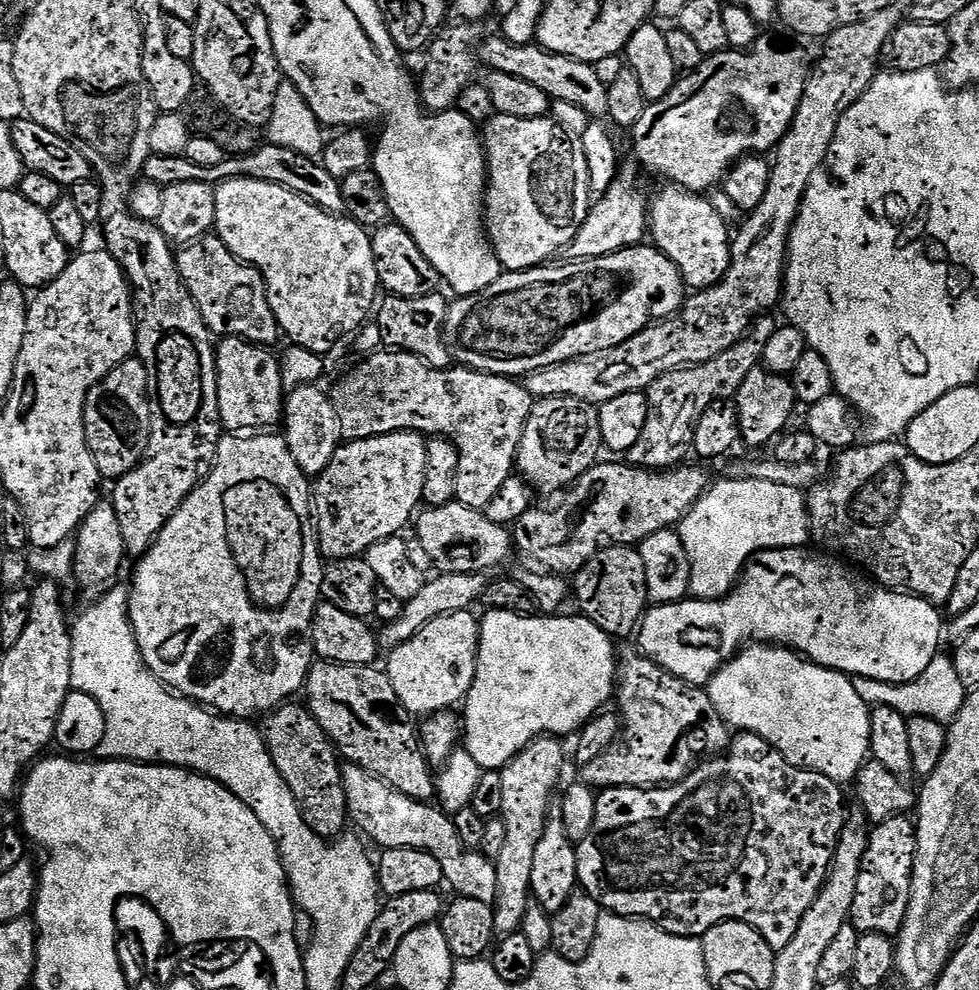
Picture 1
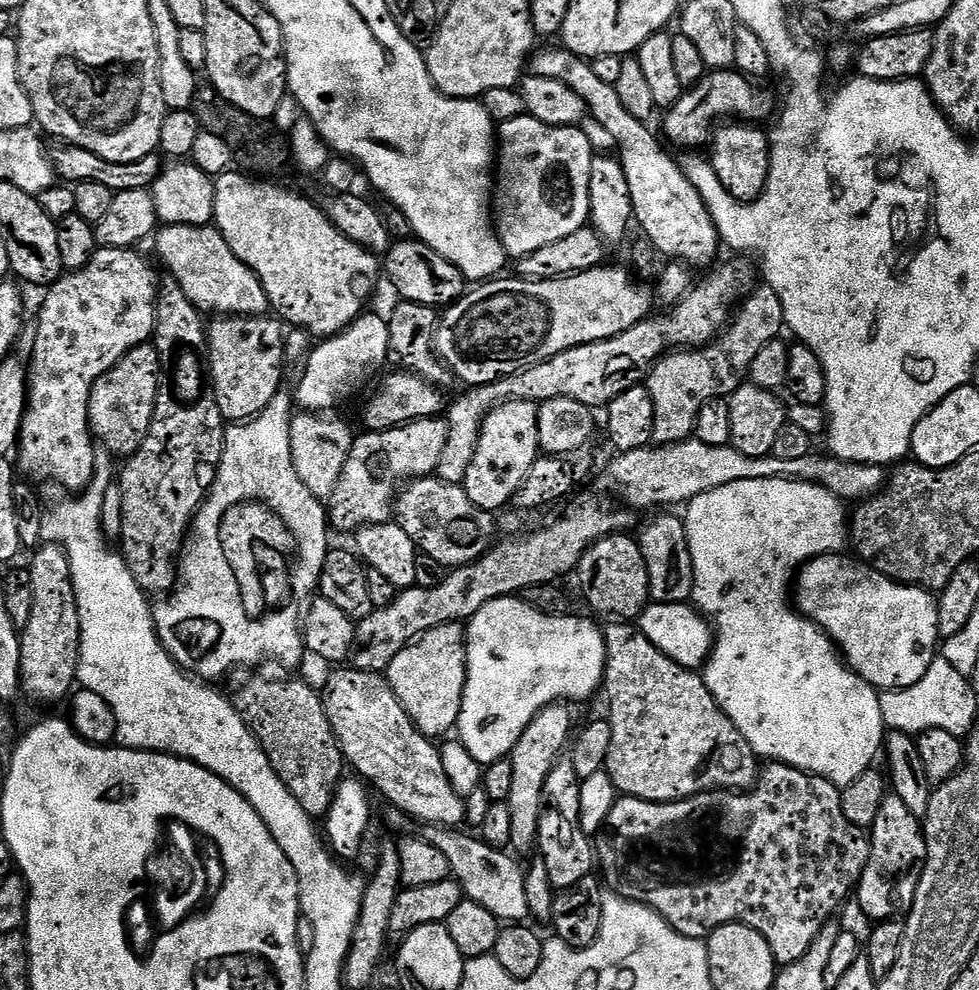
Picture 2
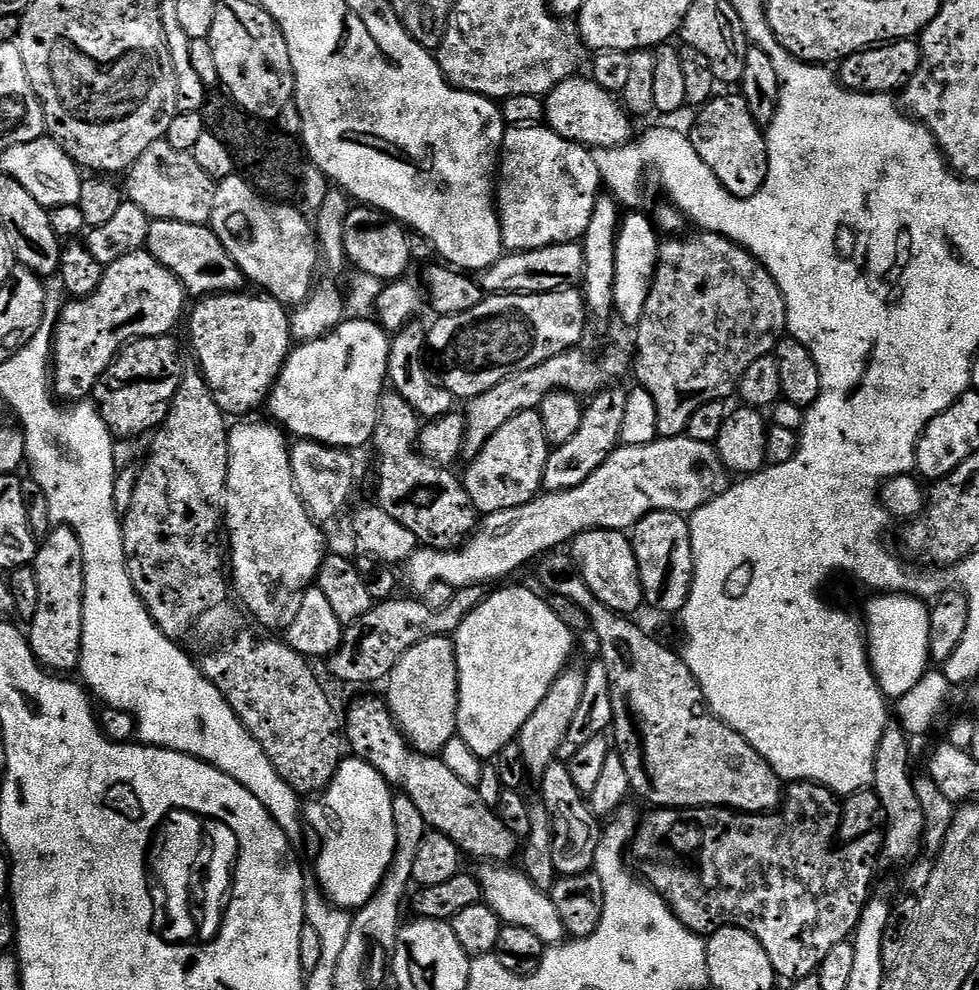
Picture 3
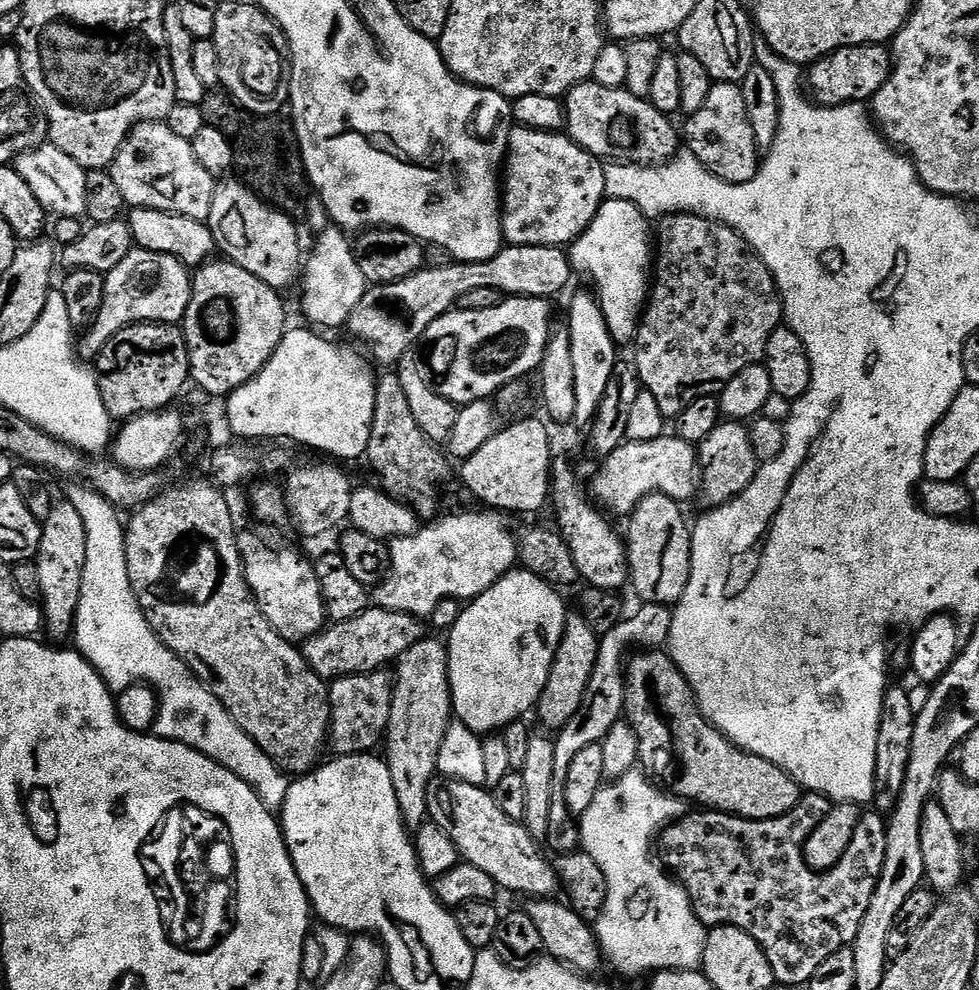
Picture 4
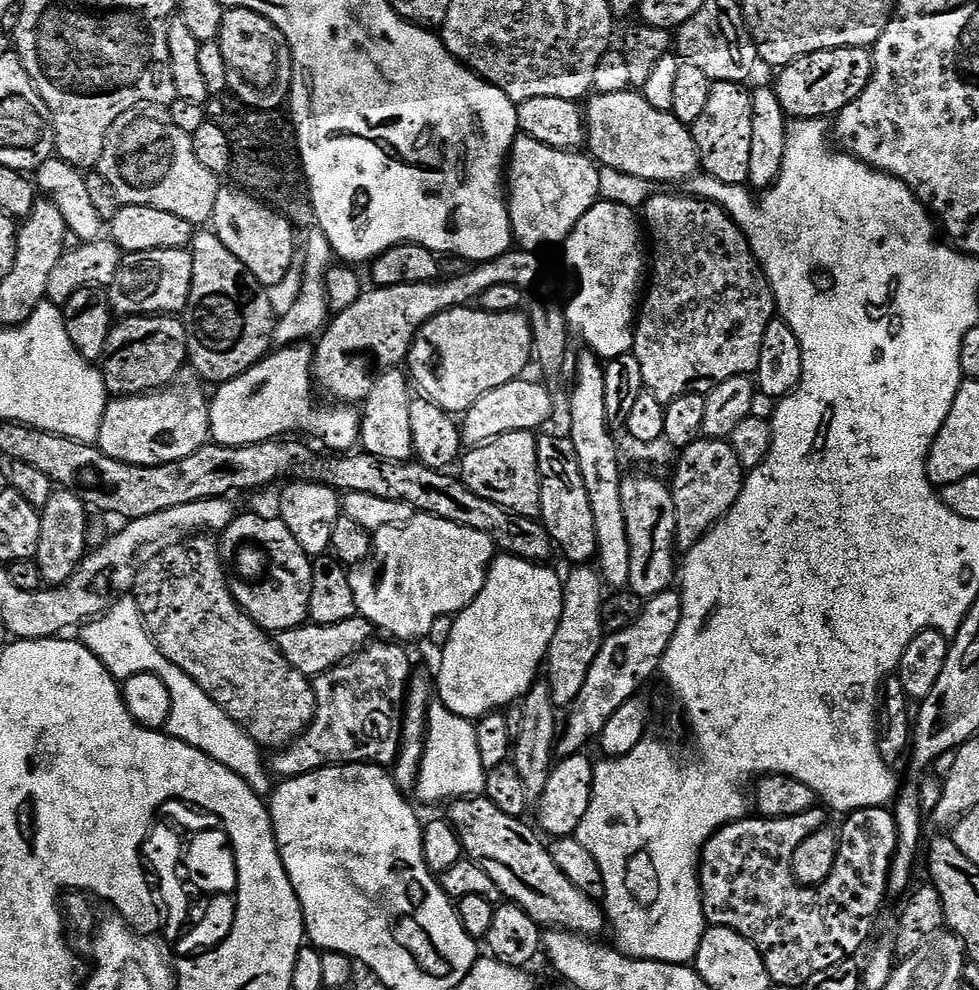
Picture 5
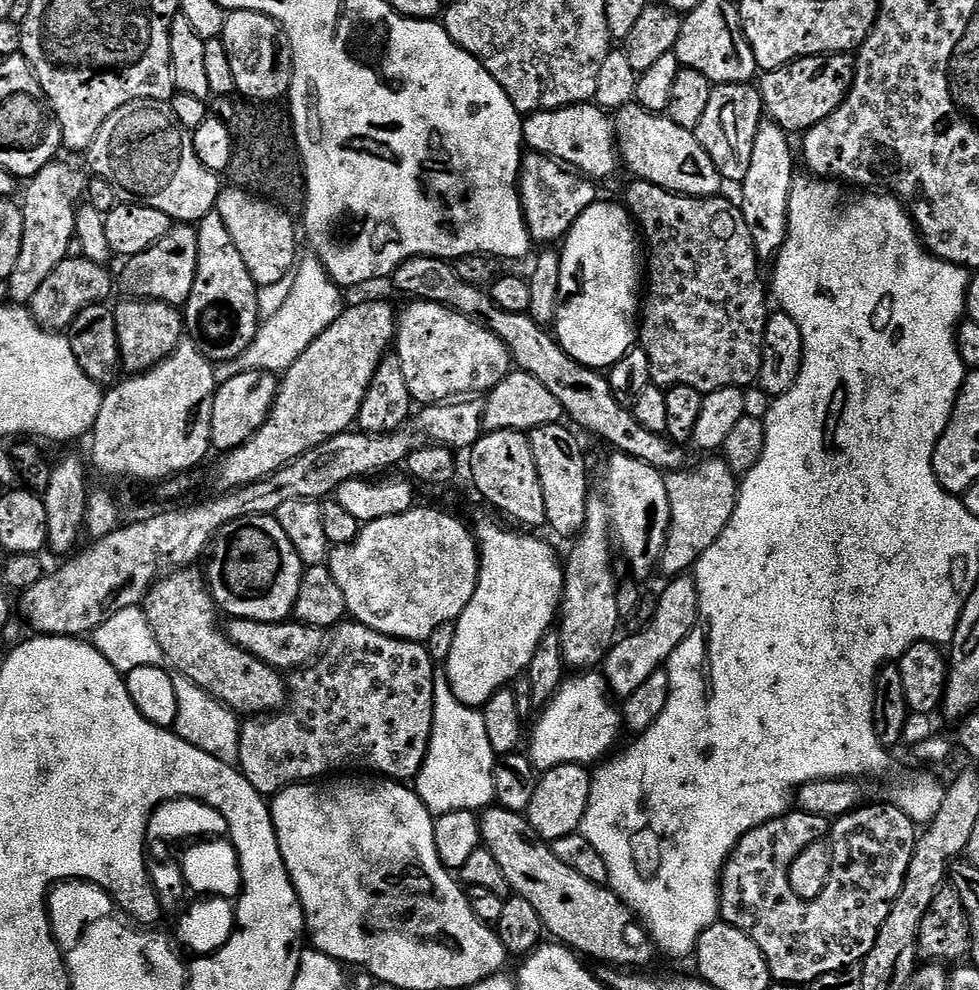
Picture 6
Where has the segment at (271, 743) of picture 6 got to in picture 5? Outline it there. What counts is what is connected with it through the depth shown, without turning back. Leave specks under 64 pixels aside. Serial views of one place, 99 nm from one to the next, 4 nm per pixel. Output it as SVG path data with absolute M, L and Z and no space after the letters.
M369 642L362 651L355 652L343 663L329 672L312 680L312 689L316 699L316 712L308 724L308 729L287 748L277 751L270 772L273 777L287 778L310 774L319 768L329 768L332 764L379 764L388 766L395 761L399 751L398 717L402 712L402 703L408 690L408 682L414 675L412 660L403 643L376 644Z

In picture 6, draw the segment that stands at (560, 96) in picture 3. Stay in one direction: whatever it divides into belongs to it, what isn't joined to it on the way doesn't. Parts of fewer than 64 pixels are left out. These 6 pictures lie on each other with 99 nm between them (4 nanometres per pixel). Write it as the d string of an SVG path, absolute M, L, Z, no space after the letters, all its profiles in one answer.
M635 102L615 109L611 117L619 159L635 179L674 192L678 196L719 196L726 184L710 154L698 142L695 131L678 126L666 114L647 112Z

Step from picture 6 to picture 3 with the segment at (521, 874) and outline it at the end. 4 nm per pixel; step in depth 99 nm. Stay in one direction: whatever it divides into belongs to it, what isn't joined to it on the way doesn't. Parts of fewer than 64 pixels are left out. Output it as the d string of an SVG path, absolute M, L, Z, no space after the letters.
M360 700L348 712L348 721L342 724L342 732L348 735L348 744L353 748L355 755L361 760L365 760L378 774L382 774L389 785L400 787L399 791L414 802L418 808L418 814L422 814L425 825L431 831L440 832L448 836L460 849L465 857L477 856L480 862L508 862L512 856L512 844L514 837L503 824L495 811L490 810L487 805L480 800L477 789L473 785L462 782L462 778L457 776L455 771L448 769L444 761L440 758L433 758L423 752L417 752L411 747L403 734L396 726L392 713L388 711L385 701L380 700Z

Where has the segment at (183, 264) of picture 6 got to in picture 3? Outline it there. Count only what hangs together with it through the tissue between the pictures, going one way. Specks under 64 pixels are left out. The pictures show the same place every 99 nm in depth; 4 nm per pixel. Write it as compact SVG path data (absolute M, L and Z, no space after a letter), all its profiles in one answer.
M146 250L131 252L107 265L101 274L101 281L88 296L69 299L69 304L60 312L60 321L54 331L51 363L54 365L54 388L68 396L76 388L76 380L95 382L112 364L116 353L129 340L139 340L142 336L168 336L171 328L180 320L184 312L186 293L180 279L166 266L162 266Z

